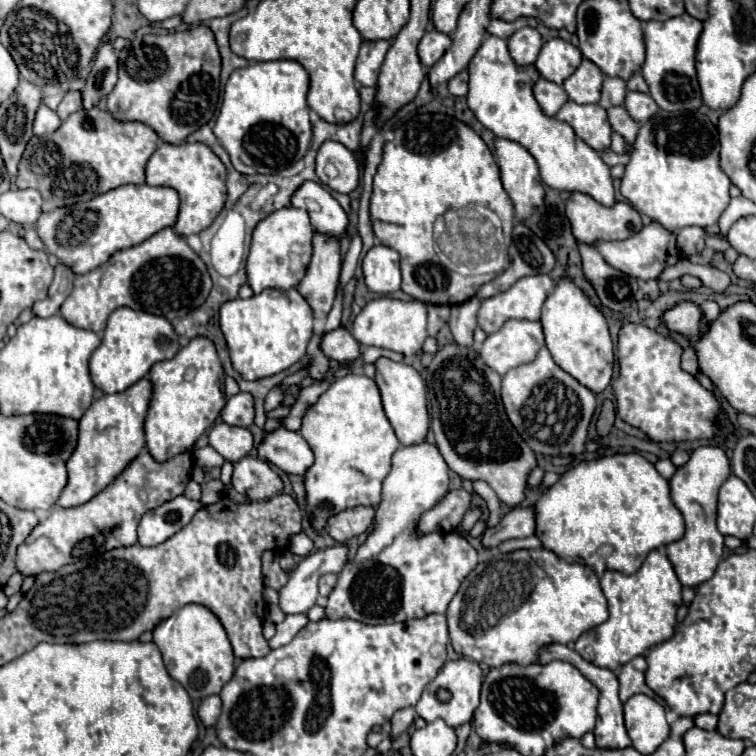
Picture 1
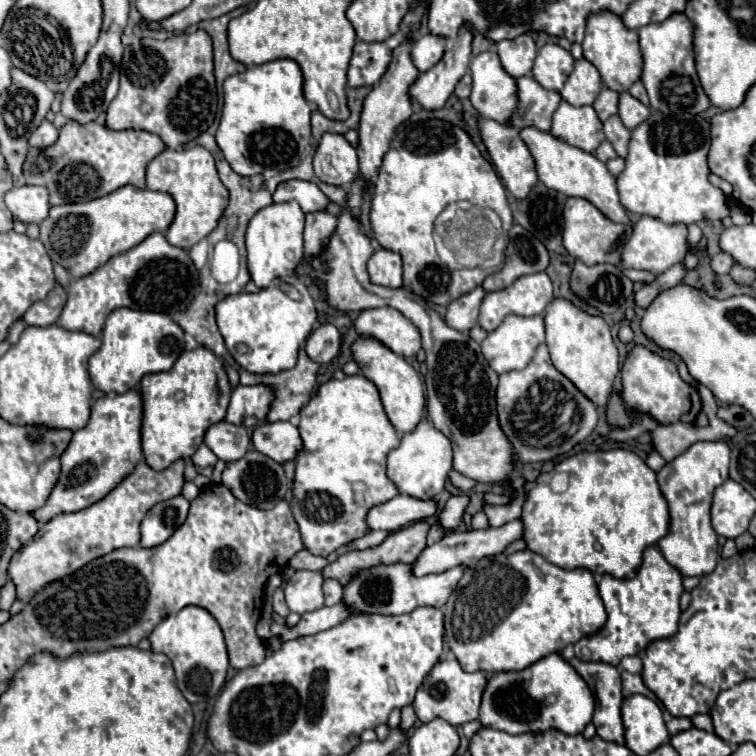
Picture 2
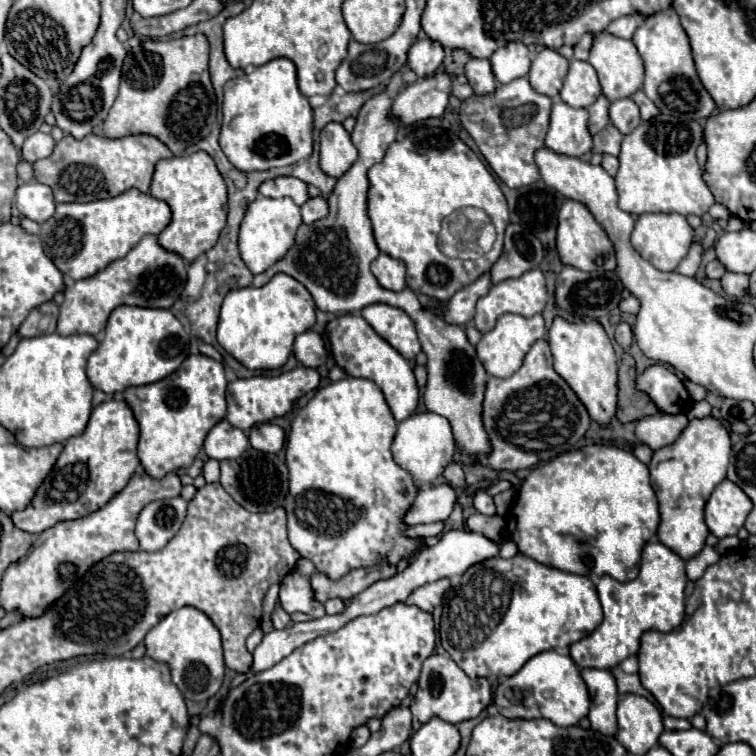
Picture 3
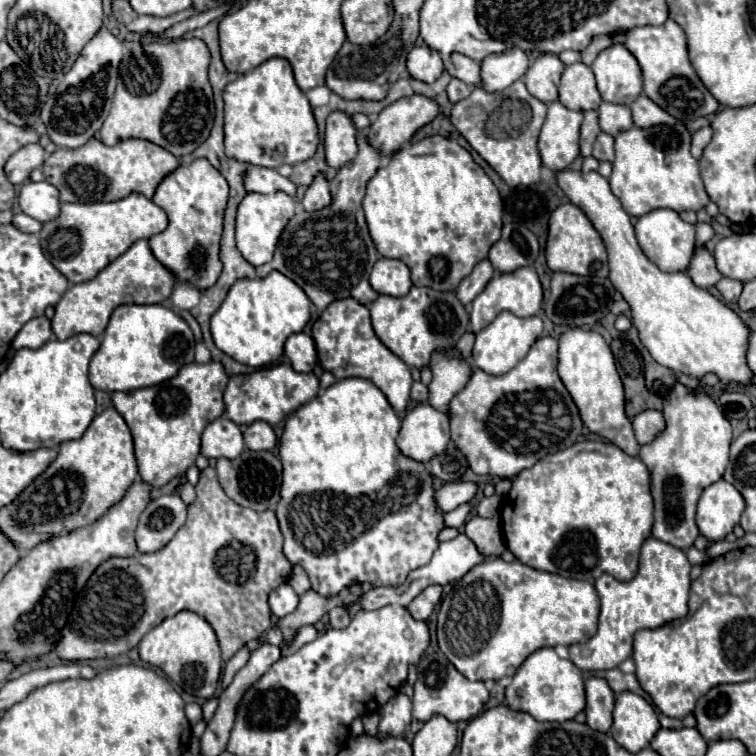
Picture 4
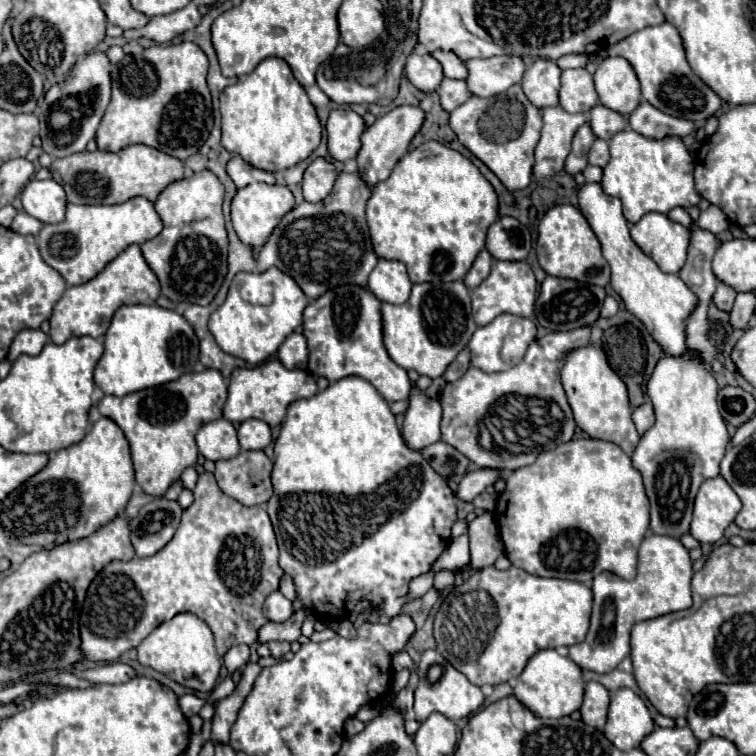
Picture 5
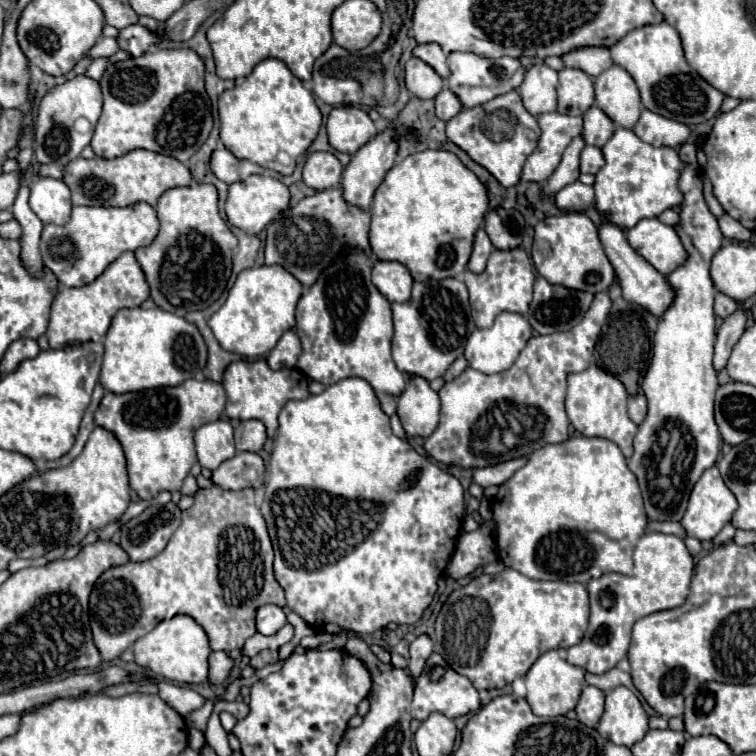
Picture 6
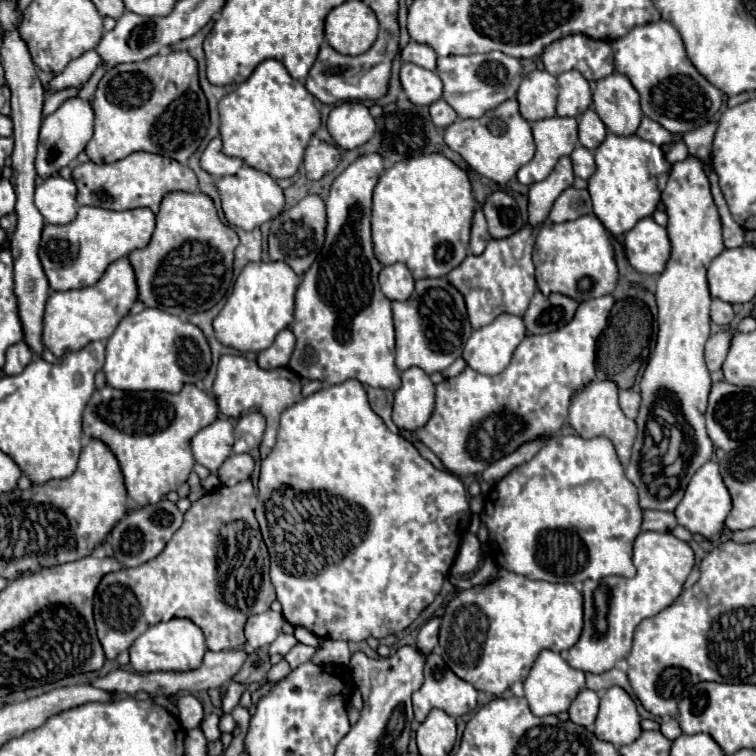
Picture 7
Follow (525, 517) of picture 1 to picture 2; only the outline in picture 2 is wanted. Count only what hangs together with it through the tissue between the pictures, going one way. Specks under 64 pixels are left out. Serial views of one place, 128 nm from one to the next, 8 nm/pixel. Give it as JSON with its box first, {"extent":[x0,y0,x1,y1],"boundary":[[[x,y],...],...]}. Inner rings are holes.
{"extent":[414,518,524,576],"boundary":[[[520,518],[512,520],[512,522],[506,522],[500,528],[470,530],[470,532],[450,532],[438,544],[424,548],[424,552],[414,562],[414,572],[416,572],[416,576],[424,576],[424,574],[432,574],[432,572],[444,572],[444,570],[450,570],[450,568],[460,566],[460,564],[468,566],[472,560],[480,560],[480,558],[496,556],[496,554],[504,552],[504,548],[508,544],[512,544],[514,540],[520,540],[522,534],[524,534],[524,524],[522,524]]]}

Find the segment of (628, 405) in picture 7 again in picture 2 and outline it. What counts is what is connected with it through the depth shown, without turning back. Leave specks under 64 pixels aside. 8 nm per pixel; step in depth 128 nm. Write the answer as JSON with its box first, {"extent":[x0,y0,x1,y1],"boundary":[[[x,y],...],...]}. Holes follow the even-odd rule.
{"extent":[652,384,737,462],"boundary":[[[698,384],[696,388],[698,388],[698,394],[704,404],[702,412],[708,417],[709,424],[705,428],[684,424],[684,422],[670,424],[670,426],[658,426],[652,432],[652,442],[654,442],[654,448],[658,450],[658,454],[666,462],[672,462],[676,456],[684,454],[694,442],[718,441],[721,440],[721,437],[732,438],[737,434],[737,430],[733,426],[728,426],[727,431],[726,427],[723,427],[721,431],[721,419],[716,416],[718,406],[716,406],[714,394],[702,384]]]}

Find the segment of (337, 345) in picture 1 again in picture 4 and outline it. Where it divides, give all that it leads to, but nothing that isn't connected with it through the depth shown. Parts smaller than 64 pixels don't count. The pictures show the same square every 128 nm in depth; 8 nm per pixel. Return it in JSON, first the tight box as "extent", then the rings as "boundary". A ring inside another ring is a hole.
{"extent":[284,332,318,372],"boundary":[[[306,332],[292,334],[286,340],[284,354],[290,358],[290,364],[292,364],[292,368],[296,368],[296,372],[312,372],[318,362],[314,338]]]}

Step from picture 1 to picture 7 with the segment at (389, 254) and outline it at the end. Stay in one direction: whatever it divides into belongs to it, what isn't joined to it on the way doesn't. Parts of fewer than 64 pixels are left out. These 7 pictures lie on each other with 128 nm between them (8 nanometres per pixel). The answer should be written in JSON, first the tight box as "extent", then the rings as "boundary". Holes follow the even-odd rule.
{"extent":[378,262,414,300],"boundary":[[[400,262],[392,266],[384,266],[380,270],[378,280],[384,296],[390,300],[408,300],[410,294],[414,292],[414,278],[408,272],[408,268]]]}

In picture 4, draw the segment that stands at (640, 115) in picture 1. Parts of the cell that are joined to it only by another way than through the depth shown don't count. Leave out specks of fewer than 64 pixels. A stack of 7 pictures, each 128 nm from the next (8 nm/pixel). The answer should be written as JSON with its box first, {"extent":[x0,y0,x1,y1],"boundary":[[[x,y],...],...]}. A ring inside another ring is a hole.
{"extent":[600,102,632,136],"boundary":[[[602,102],[600,108],[600,128],[612,136],[632,128],[632,112],[628,106],[622,104],[610,104],[610,102]]]}

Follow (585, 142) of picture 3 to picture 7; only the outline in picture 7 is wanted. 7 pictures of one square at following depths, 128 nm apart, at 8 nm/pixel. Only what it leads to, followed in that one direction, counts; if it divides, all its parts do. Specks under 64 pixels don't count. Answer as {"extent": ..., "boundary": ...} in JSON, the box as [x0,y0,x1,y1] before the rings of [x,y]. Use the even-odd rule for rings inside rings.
{"extent":[518,116,578,184],"boundary":[[[552,116],[532,122],[532,134],[536,140],[536,156],[518,170],[522,184],[536,184],[544,180],[558,158],[568,156],[578,142],[578,120]]]}

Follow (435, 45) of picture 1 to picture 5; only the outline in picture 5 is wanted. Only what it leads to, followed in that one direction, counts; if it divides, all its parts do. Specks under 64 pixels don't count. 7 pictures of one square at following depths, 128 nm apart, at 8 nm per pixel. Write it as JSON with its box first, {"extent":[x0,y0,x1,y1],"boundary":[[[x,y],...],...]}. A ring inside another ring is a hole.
{"extent":[406,54,444,92],"boundary":[[[410,54],[406,60],[408,80],[422,92],[434,92],[444,80],[440,62],[432,54]]]}

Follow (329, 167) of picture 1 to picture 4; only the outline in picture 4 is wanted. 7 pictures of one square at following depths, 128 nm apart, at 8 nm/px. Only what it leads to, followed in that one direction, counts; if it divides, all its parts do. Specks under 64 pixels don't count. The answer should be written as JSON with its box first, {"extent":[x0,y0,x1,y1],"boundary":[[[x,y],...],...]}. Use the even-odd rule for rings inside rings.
{"extent":[324,112,358,170],"boundary":[[[332,112],[328,116],[324,132],[324,148],[326,148],[326,164],[336,170],[356,156],[358,152],[356,128],[348,114]]]}

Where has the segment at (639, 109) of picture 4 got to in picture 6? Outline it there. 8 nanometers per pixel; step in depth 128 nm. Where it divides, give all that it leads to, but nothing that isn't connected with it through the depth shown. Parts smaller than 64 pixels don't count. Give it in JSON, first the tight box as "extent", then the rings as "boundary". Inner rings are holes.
{"extent":[632,110,690,148],"boundary":[[[642,110],[640,120],[632,128],[634,134],[652,144],[652,146],[672,146],[678,148],[690,138],[690,128],[686,124],[680,124],[676,120],[668,120],[660,114],[654,114],[650,110]]]}

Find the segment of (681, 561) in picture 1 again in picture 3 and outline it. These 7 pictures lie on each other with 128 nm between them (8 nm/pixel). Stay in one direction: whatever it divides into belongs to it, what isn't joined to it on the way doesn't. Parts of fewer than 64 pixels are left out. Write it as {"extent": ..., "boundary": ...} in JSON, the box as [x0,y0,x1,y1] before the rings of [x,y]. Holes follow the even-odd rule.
{"extent":[648,416,730,560],"boundary":[[[714,416],[690,420],[688,428],[674,444],[656,450],[652,456],[648,468],[660,502],[658,540],[676,552],[682,560],[694,558],[706,544],[710,530],[704,522],[704,504],[710,498],[712,490],[726,478],[728,458],[730,434]]]}

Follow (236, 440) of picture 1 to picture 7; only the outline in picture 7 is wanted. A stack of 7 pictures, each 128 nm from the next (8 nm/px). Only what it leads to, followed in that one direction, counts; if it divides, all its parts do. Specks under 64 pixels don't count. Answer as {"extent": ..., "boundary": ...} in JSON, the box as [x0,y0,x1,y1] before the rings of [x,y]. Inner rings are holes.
{"extent":[192,418,234,472],"boundary":[[[218,418],[192,438],[192,452],[198,464],[206,466],[210,472],[216,472],[220,464],[232,454],[232,444],[234,426],[228,418]]]}

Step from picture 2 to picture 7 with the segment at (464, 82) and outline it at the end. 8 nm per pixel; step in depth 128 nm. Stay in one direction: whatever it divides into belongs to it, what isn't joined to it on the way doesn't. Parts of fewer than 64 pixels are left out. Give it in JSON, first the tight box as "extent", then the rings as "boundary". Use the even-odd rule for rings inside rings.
{"extent":[430,100,458,128],"boundary":[[[436,100],[430,104],[430,116],[432,116],[432,122],[440,128],[446,128],[450,126],[454,120],[458,120],[458,114],[456,110],[446,102],[446,100]]]}

